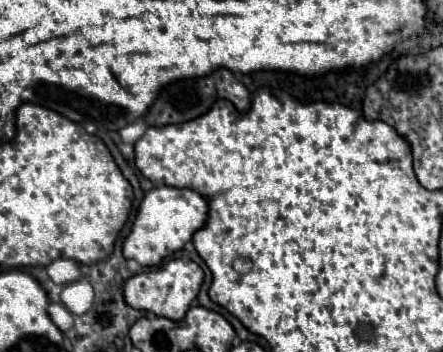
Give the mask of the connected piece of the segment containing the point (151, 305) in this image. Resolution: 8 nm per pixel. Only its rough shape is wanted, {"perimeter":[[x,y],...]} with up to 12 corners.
{"perimeter":[[172,259],[124,283],[134,309],[180,321],[204,271]]}

